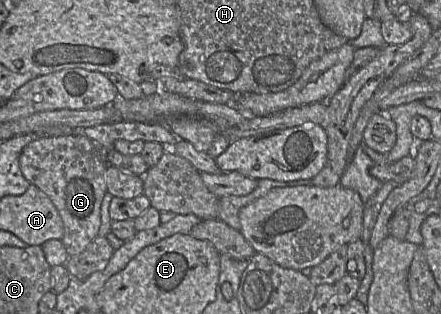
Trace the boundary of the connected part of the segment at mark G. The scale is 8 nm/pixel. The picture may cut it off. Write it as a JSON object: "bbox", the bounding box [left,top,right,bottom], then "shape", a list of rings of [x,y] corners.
{"bbox":[20,134,107,257],"shape":[[[83,134],[60,137],[39,137],[26,145],[20,155],[20,169],[31,185],[45,193],[56,206],[63,224],[61,239],[69,257],[81,253],[97,236],[101,225],[101,205],[107,193],[105,151]]]}

